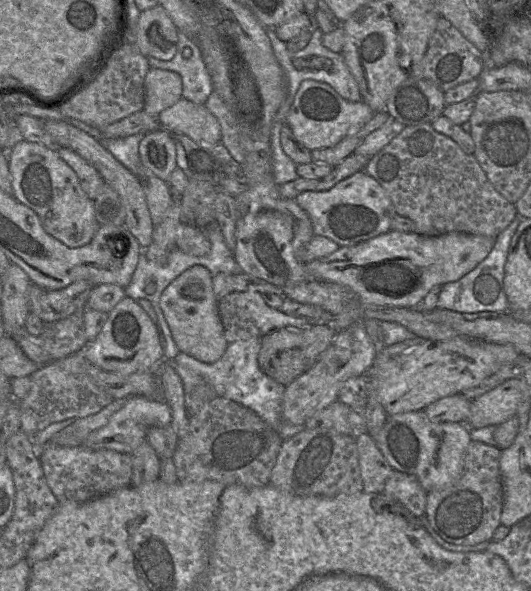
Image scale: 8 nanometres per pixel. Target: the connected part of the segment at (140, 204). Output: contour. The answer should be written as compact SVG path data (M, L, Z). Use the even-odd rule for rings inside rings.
M69 120L42 121L45 130L53 137L58 147L70 148L92 164L106 183L120 197L124 208L124 226L134 235L142 249L146 249L153 239L154 225L151 221L143 185L132 171L118 161L108 151L100 138L74 126Z

